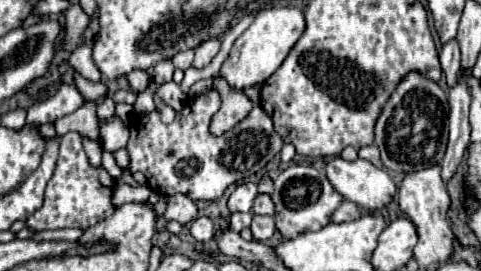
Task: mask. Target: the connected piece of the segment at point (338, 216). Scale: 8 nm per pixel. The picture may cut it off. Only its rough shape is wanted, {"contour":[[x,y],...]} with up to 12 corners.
{"contour":[[344,200],[334,212],[332,222],[352,222],[362,216],[362,210]]}

